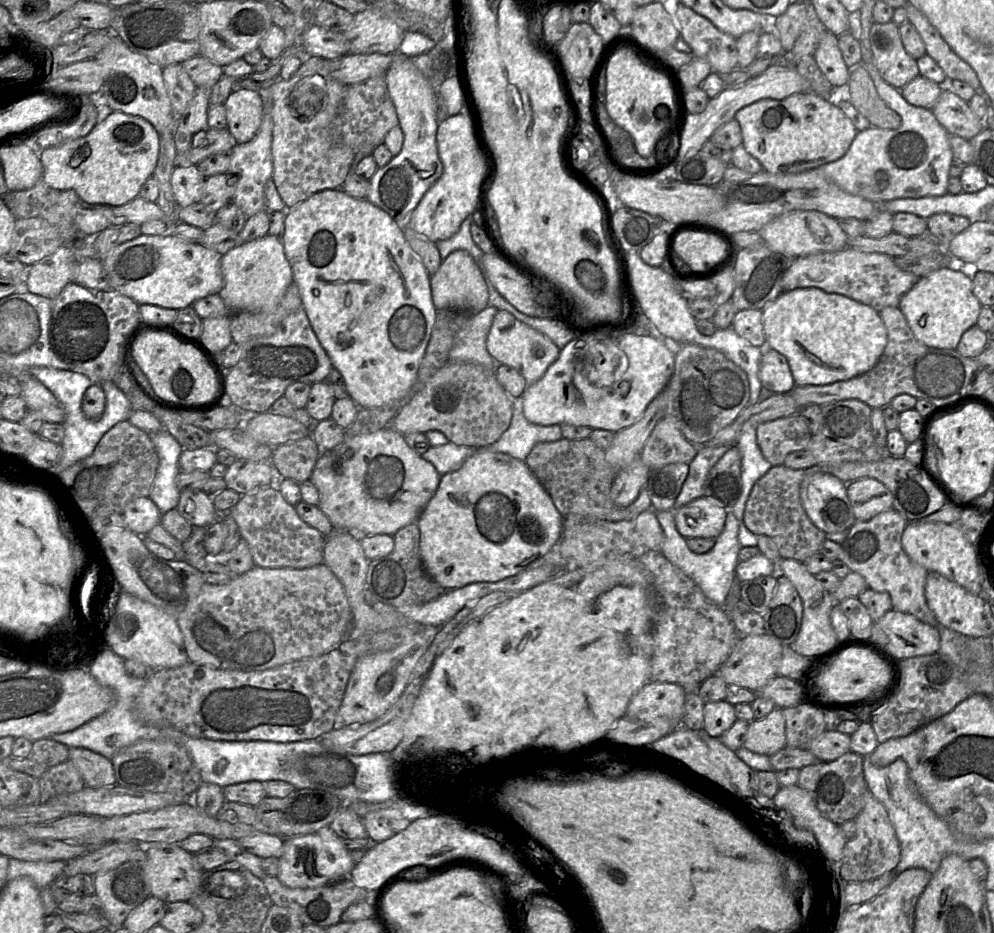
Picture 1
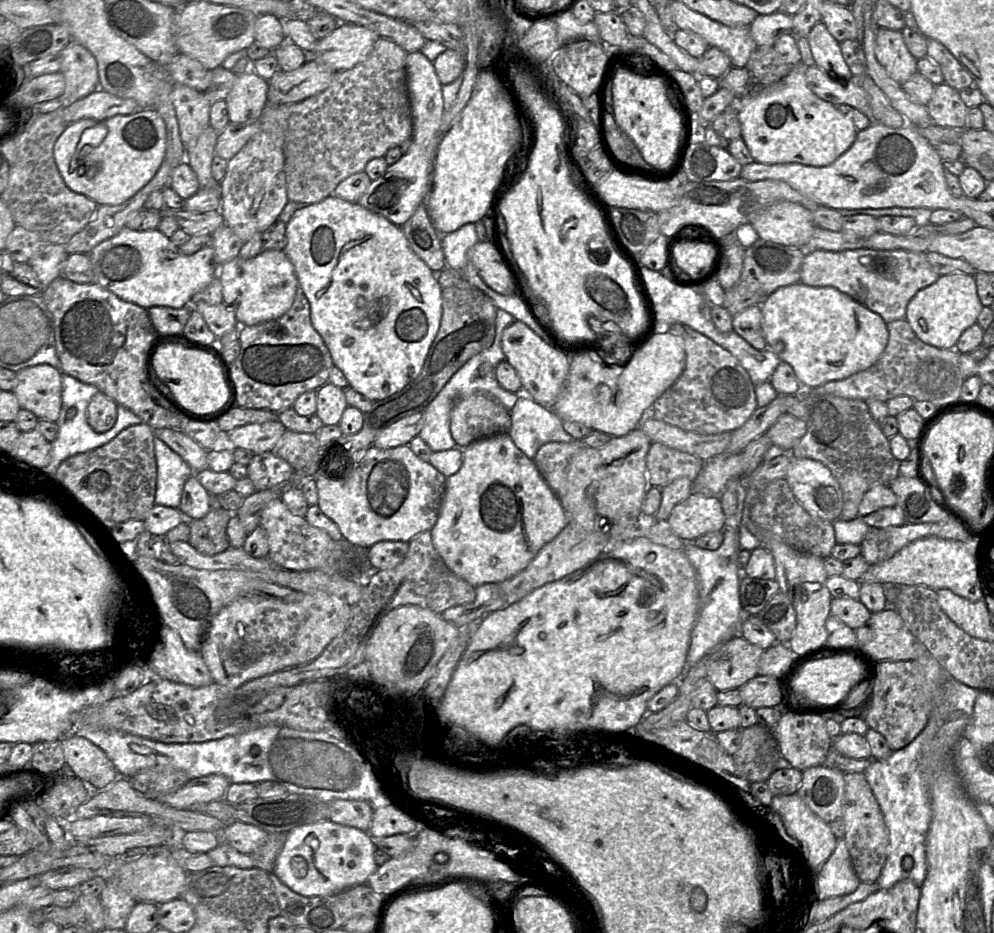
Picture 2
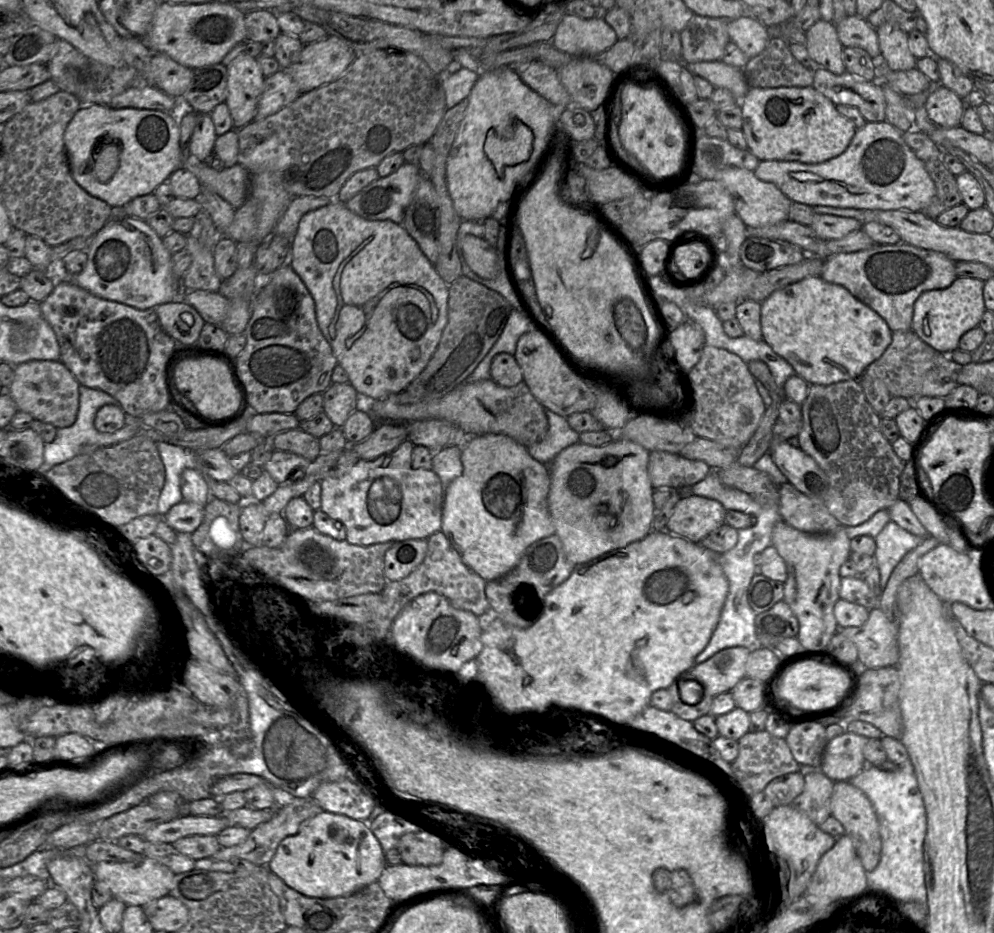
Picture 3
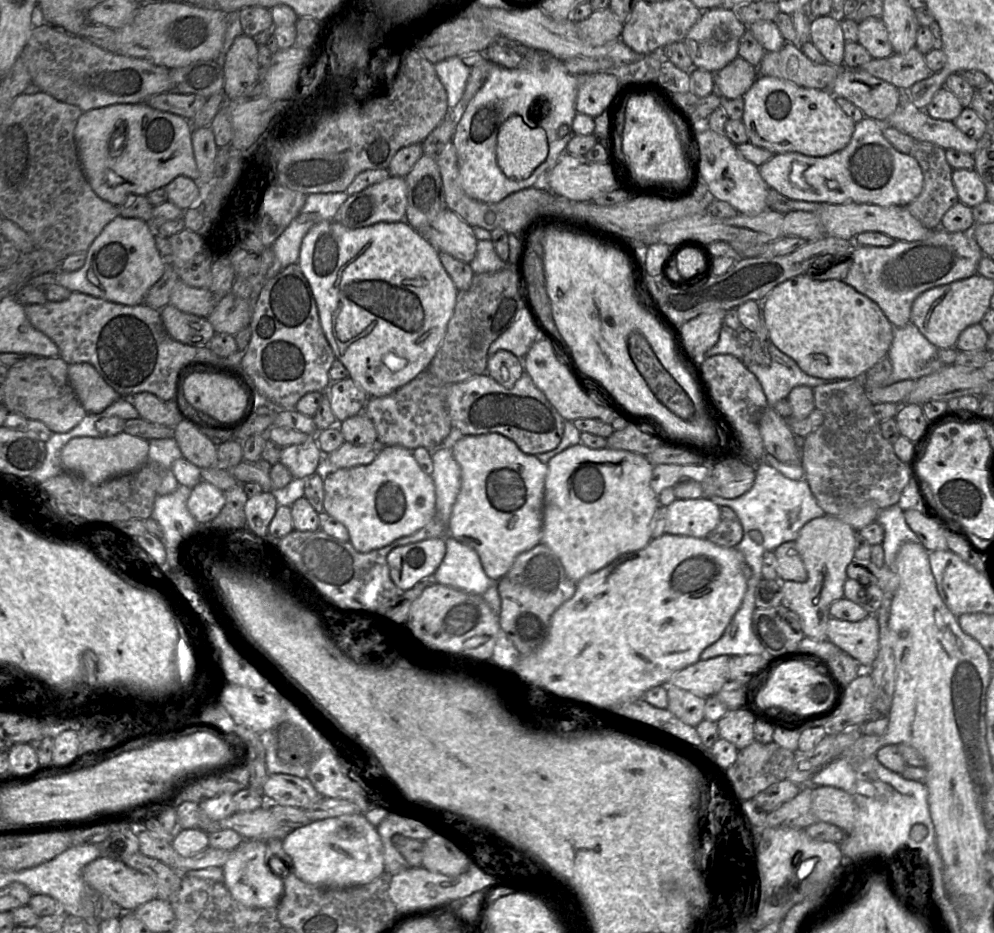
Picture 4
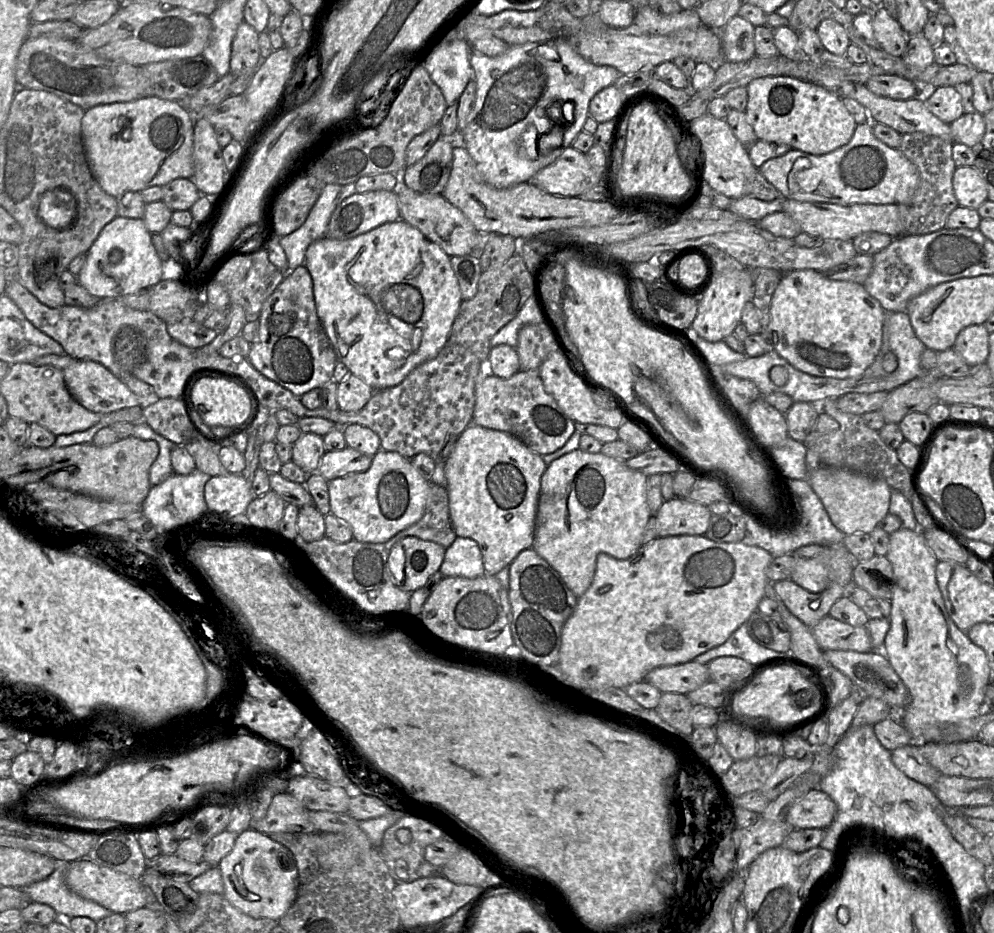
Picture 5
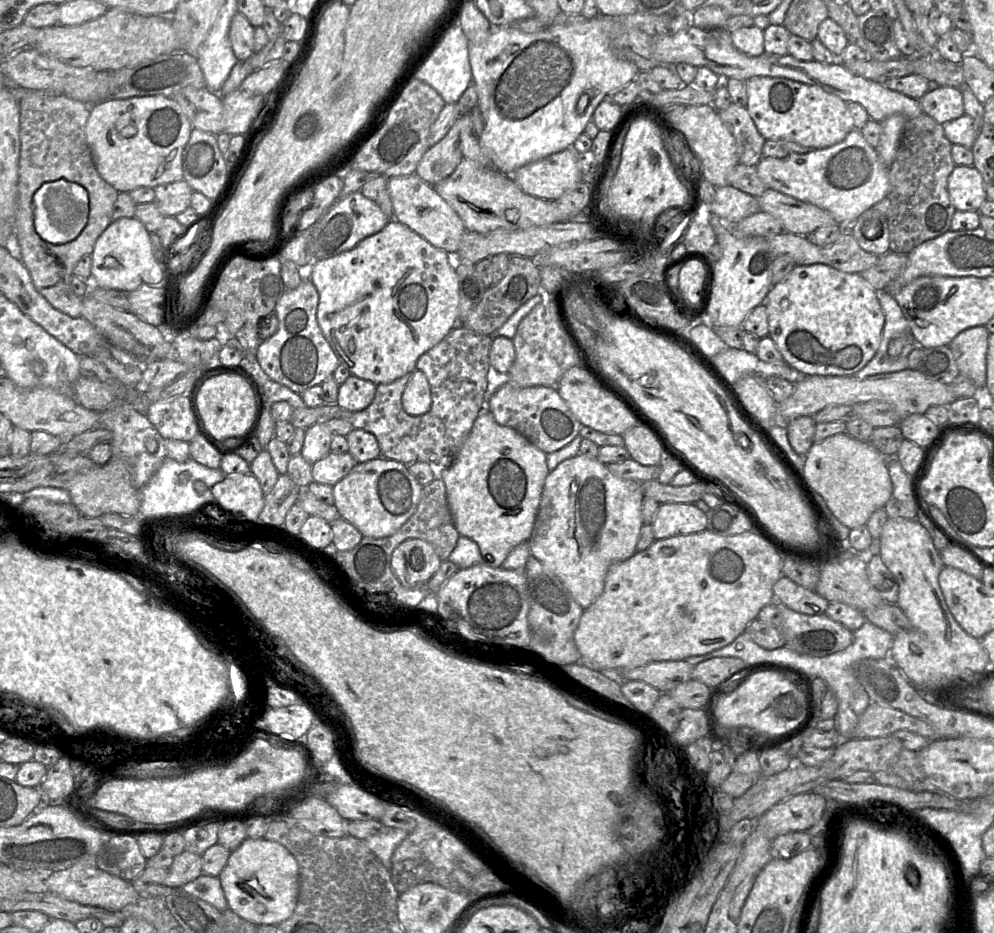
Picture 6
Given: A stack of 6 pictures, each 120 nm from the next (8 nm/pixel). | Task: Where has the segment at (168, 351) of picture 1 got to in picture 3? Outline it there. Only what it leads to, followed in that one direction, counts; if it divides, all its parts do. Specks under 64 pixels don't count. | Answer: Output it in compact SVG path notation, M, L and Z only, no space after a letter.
M210 357L191 358L179 362L174 369L172 384L190 399L202 414L212 418L233 414L242 400L227 366L222 361Z

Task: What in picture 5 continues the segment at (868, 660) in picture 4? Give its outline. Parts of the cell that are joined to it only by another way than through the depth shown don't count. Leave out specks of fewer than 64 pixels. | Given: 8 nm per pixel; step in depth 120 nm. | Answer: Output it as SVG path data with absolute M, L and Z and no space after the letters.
M829 615L811 628L811 632L822 651L850 650L864 653L873 650L865 626L852 626Z

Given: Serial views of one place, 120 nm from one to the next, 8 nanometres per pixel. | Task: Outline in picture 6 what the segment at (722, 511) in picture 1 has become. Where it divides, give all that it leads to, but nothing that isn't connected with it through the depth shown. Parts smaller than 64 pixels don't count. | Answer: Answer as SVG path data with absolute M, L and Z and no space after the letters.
M660 504L652 522L655 540L699 533L707 529L706 513L695 504Z

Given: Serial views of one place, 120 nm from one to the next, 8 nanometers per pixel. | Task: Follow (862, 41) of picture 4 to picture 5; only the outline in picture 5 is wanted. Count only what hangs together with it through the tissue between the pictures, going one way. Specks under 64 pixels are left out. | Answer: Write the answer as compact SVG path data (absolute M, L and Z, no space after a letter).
M882 6L873 12L873 30L883 51L892 56L903 56L908 35L903 31L897 19L892 17Z

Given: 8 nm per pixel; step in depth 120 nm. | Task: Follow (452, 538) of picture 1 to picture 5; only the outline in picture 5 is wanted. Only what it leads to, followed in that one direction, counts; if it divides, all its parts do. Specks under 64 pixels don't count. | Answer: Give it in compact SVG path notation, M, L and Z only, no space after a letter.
M471 423L457 438L444 462L450 520L457 537L474 540L481 551L486 575L495 576L534 542L540 480L547 468L542 456L518 438Z

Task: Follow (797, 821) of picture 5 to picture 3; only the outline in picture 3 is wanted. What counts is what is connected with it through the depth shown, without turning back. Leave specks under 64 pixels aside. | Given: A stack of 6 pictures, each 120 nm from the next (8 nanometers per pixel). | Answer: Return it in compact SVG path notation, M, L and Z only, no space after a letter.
M849 781L835 782L831 796L831 815L844 827L845 834L852 840L866 872L872 872L881 856L879 821L874 807L865 793Z

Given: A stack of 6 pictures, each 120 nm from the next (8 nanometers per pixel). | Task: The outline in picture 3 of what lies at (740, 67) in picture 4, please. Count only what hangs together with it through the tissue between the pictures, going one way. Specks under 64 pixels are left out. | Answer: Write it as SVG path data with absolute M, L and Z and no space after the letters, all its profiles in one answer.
M722 61L685 63L685 67L694 76L709 81L715 88L726 88L741 101L749 90L743 70L727 65Z

